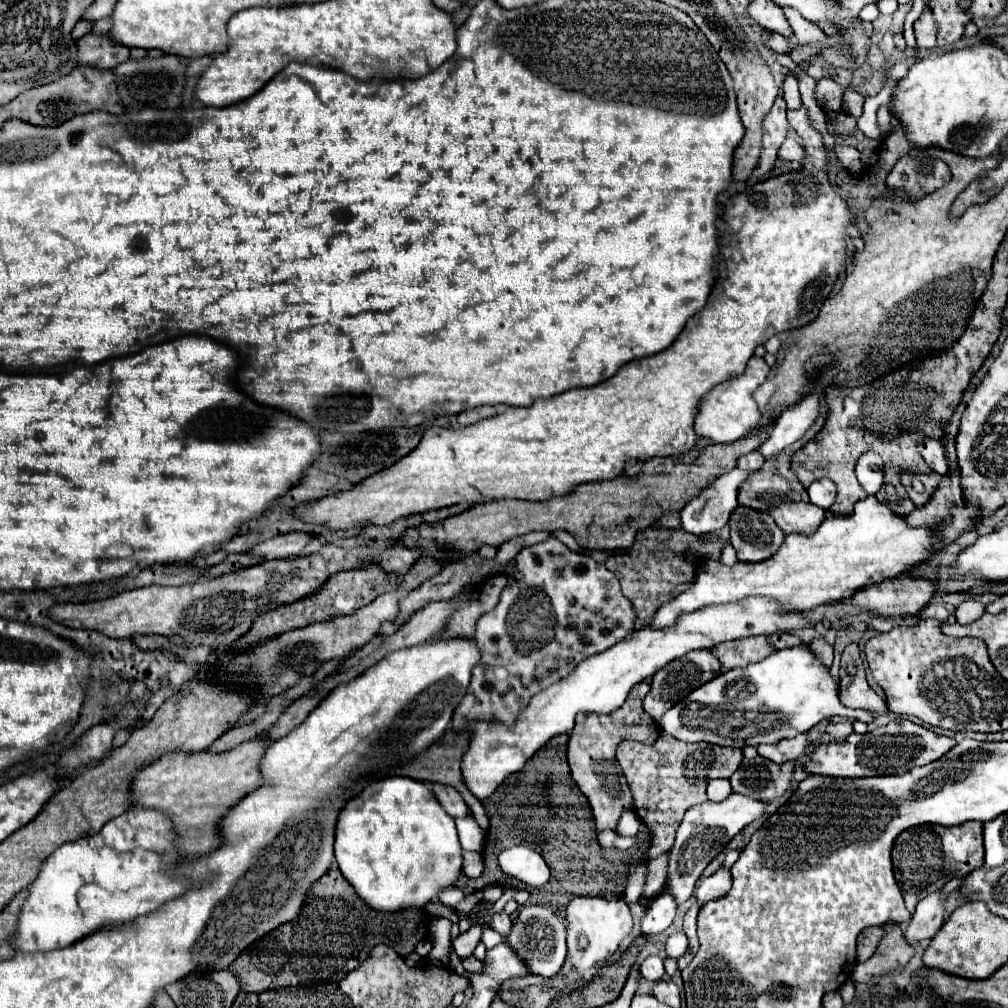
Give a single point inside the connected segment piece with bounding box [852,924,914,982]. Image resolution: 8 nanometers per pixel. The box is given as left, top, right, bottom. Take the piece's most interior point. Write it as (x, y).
(892, 952)

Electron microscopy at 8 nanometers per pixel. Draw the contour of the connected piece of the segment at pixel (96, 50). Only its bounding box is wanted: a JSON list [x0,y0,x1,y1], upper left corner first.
[78,34,130,68]

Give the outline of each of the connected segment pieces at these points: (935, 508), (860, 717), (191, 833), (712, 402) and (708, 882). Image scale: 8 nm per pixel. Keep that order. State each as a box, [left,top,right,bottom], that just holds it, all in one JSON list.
[[906,442,962,528],[660,644,876,748],[130,734,268,856],[694,356,770,444],[696,868,732,906]]

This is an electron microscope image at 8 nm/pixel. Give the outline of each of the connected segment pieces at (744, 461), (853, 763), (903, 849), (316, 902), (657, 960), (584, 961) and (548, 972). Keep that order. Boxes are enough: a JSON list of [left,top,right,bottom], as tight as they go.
[[738,450,764,472],[804,720,954,778],[892,822,984,912],[230,864,428,992],[640,956,664,982],[566,898,632,970],[506,906,566,978]]

